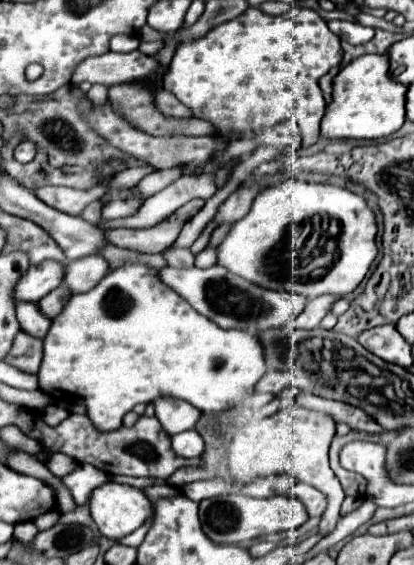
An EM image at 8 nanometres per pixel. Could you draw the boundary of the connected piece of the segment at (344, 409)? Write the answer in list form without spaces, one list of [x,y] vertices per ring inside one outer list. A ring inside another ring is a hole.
[[[300,394],[294,402],[298,402],[300,406],[306,406],[310,410],[334,414],[336,422],[344,422],[350,428],[358,428],[358,430],[366,430],[366,432],[382,432],[382,426],[378,426],[378,422],[374,422],[374,418],[370,418],[366,412],[358,410],[358,406],[350,406],[350,404],[338,402],[338,400],[320,398],[314,394]]]

